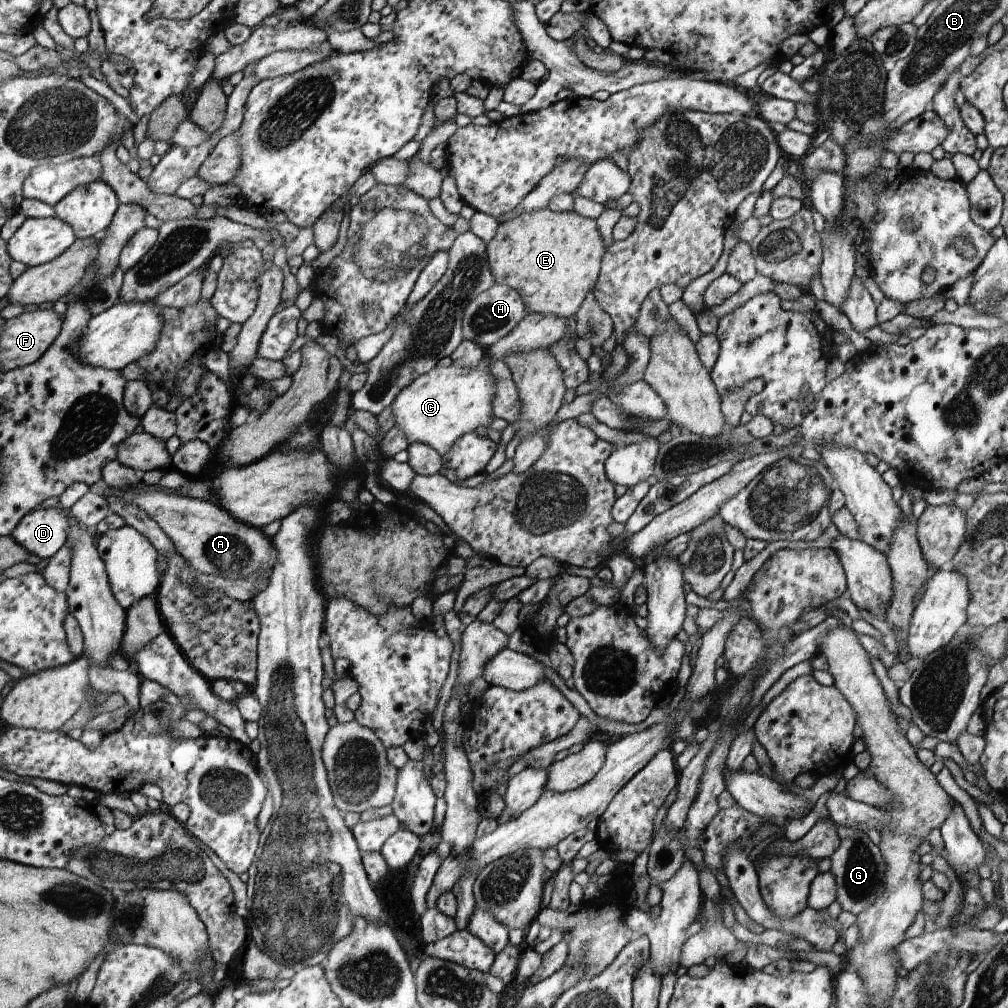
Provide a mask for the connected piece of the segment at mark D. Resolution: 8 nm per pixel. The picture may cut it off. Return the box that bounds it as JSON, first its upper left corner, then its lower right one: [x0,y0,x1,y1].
[11,507,68,557]

